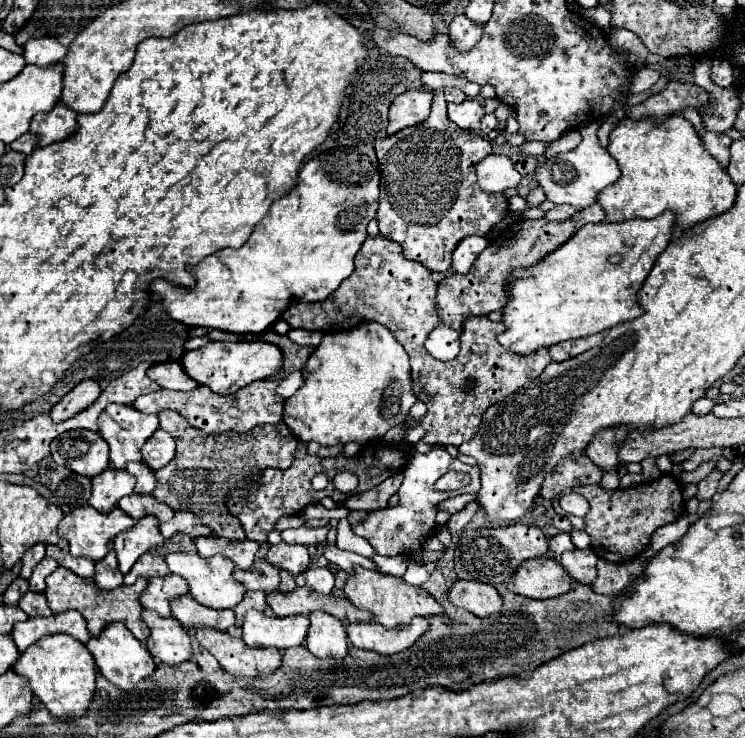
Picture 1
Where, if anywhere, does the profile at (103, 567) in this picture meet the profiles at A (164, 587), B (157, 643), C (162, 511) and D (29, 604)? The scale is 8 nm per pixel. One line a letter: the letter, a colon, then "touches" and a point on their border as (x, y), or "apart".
A: apart
B: apart
C: apart
D: apart

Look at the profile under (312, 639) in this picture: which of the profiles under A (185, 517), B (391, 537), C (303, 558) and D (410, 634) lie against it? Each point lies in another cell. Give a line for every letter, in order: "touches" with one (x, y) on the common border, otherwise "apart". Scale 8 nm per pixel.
A: apart
B: apart
C: apart
D: touches (346, 633)

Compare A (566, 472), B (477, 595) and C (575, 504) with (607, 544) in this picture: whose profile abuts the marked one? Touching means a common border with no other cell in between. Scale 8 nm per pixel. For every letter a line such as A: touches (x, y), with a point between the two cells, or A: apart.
A: touches (585, 484)
B: apart
C: touches (586, 500)

